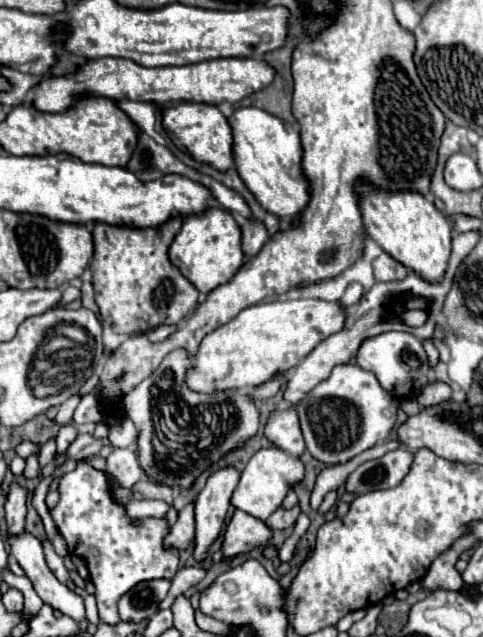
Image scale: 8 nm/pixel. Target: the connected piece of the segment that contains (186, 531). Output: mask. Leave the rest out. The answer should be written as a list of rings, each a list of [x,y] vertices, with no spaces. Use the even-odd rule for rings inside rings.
[[[186,505],[178,513],[178,521],[170,527],[170,531],[164,535],[164,549],[176,549],[182,551],[194,541],[194,505]]]

